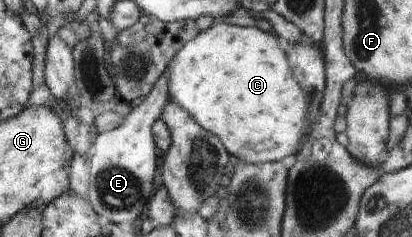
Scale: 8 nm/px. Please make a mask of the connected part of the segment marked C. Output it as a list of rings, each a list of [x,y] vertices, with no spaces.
[[[214,21],[209,29],[199,32],[199,35],[195,39],[191,39],[189,43],[185,43],[183,49],[179,49],[179,53],[176,53],[175,57],[171,58],[166,69],[167,77],[169,77],[169,101],[175,101],[175,104],[183,107],[184,111],[189,113],[195,123],[199,123],[203,129],[207,129],[209,133],[213,133],[213,135],[219,137],[219,141],[223,143],[225,149],[231,155],[239,157],[240,161],[255,165],[261,165],[269,161],[289,162],[300,150],[303,143],[306,142],[307,134],[310,132],[311,121],[309,121],[309,113],[307,113],[308,99],[306,98],[306,94],[303,93],[301,85],[291,75],[287,54],[279,47],[279,42],[280,39],[276,35],[269,35],[269,33],[261,31],[256,26],[241,27]]]

